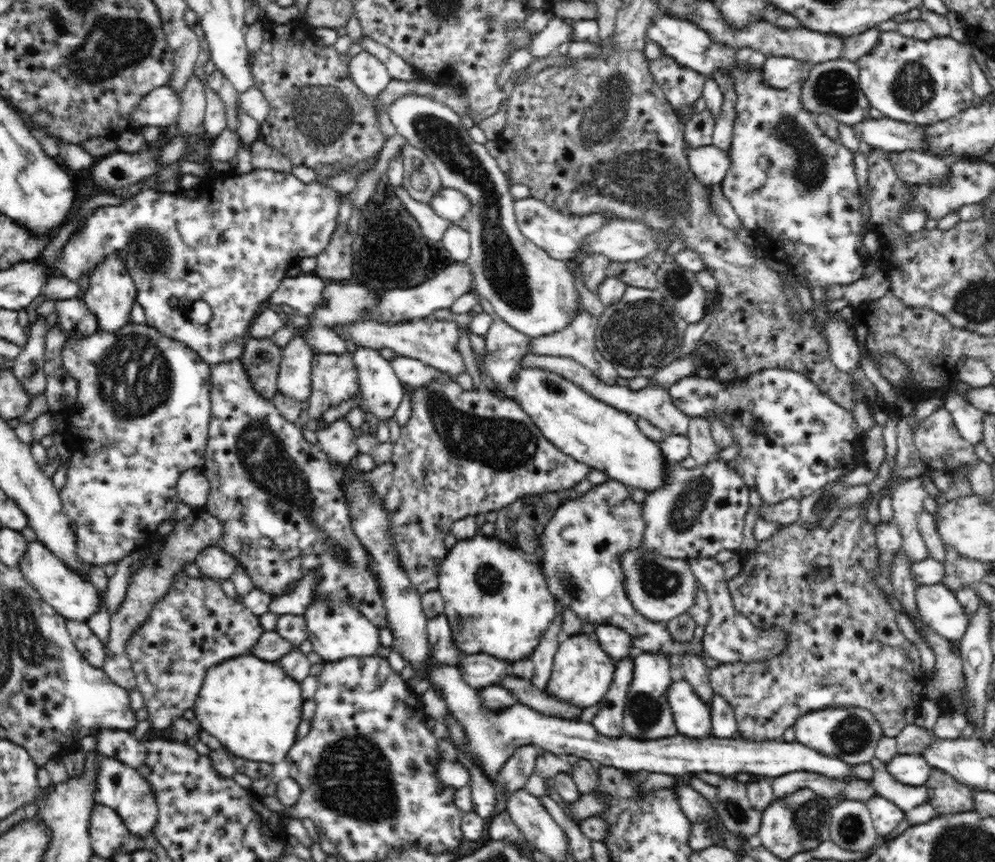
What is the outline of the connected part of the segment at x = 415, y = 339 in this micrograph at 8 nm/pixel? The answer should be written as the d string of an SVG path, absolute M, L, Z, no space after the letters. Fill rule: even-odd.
M433 316L416 319L414 322L386 325L375 321L356 322L356 324L342 325L347 329L352 342L358 347L391 348L396 354L408 358L421 360L434 368L439 368L451 376L460 376L466 372L462 354L458 351L458 324L452 320L436 320Z

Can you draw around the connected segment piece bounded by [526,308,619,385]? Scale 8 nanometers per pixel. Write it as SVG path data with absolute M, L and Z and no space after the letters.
M582 308L579 315L572 320L571 324L568 324L565 329L558 332L531 338L528 350L526 353L535 354L536 356L566 356L578 361L582 366L591 370L600 380L606 384L616 385L618 380L618 373L616 369L604 359L602 355L596 349L595 343L595 330L598 326L599 319L592 317L586 310Z

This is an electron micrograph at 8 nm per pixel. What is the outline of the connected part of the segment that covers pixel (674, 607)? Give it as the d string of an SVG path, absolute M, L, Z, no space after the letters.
M641 545L634 550L618 554L624 571L624 589L633 607L652 622L668 622L680 614L688 613L694 604L699 583L690 565L682 559L666 558L657 552L648 552Z

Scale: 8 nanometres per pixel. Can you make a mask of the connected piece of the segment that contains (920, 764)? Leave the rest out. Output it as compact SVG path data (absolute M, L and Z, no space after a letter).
M898 754L885 765L894 779L909 786L925 786L932 768L921 754Z

